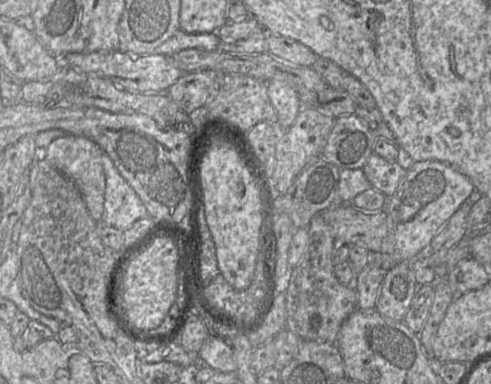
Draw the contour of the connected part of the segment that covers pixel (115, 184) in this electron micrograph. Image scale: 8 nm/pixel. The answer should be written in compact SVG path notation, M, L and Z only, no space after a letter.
M100 148L106 189L104 210L99 224L125 231L149 215L135 190L122 177L112 159Z

